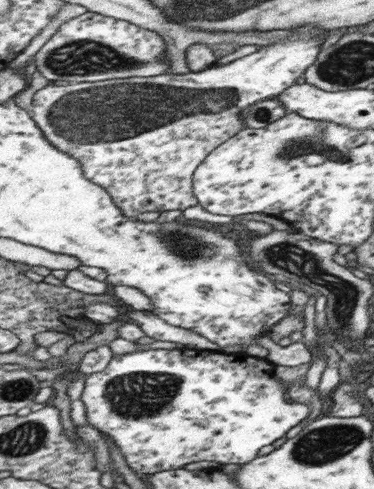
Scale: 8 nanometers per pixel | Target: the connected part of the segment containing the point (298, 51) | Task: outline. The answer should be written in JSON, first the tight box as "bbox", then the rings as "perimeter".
{"bbox":[32,23,327,219],"perimeter":[[[315,23],[309,24],[309,26],[299,26],[299,28],[289,31],[291,31],[290,38],[282,39],[271,45],[262,46],[259,51],[253,54],[227,63],[227,65],[214,66],[206,71],[189,72],[185,75],[173,74],[169,71],[166,74],[153,77],[130,77],[85,83],[71,82],[65,86],[51,84],[36,93],[32,109],[32,118],[36,120],[37,126],[43,131],[45,138],[57,149],[72,155],[81,162],[84,173],[87,175],[89,181],[105,187],[114,197],[117,207],[120,207],[127,217],[135,219],[137,215],[141,215],[141,213],[145,213],[145,211],[161,212],[175,211],[175,209],[185,211],[189,209],[189,207],[195,207],[200,204],[194,191],[194,176],[198,168],[204,163],[205,159],[209,157],[209,154],[211,154],[213,150],[216,150],[220,145],[223,145],[223,143],[229,142],[229,139],[232,139],[235,135],[243,131],[243,129],[247,128],[242,113],[244,113],[249,106],[256,105],[256,103],[264,100],[277,98],[282,93],[285,93],[292,85],[296,85],[297,79],[303,77],[309,68],[317,62],[323,50],[322,45],[325,43],[325,39],[321,42],[317,37],[321,37],[327,30],[321,30],[321,28],[317,26],[317,23]]]}

